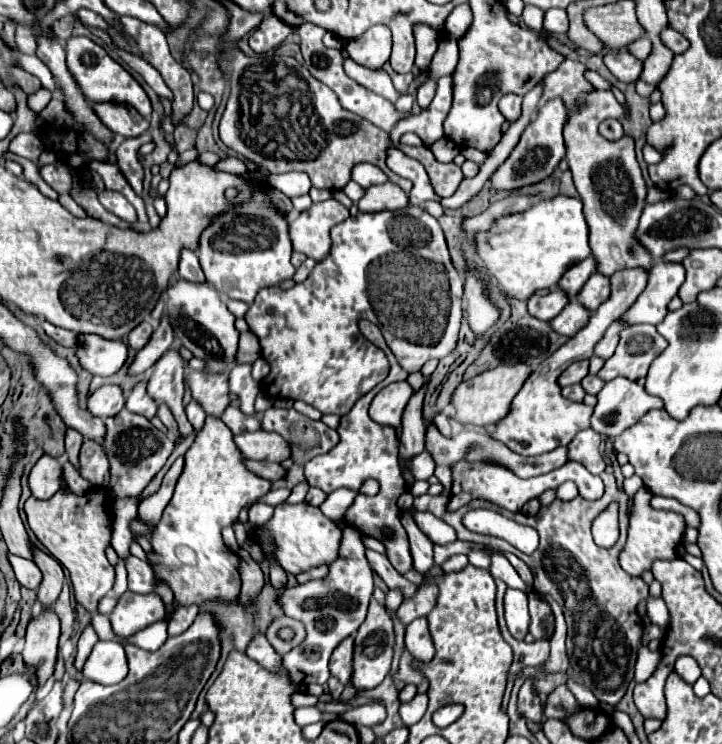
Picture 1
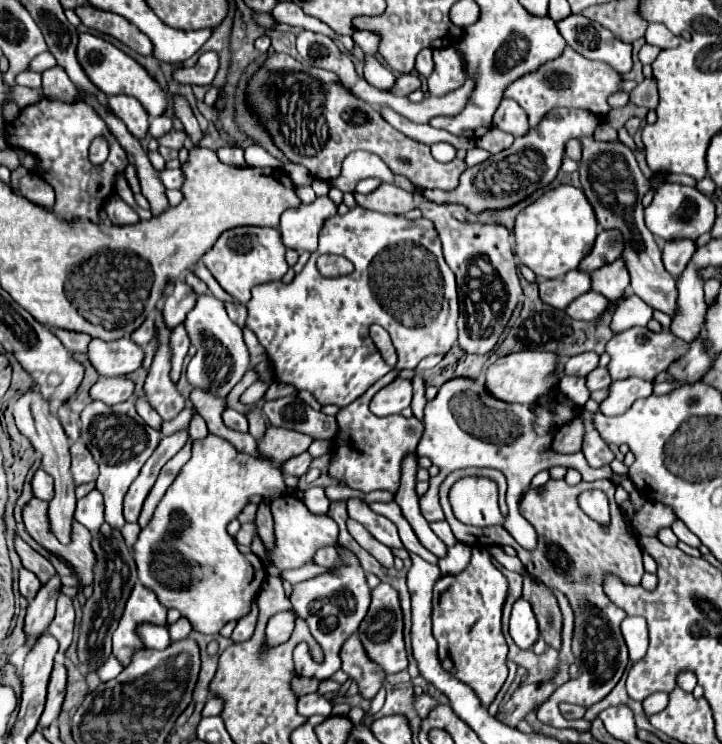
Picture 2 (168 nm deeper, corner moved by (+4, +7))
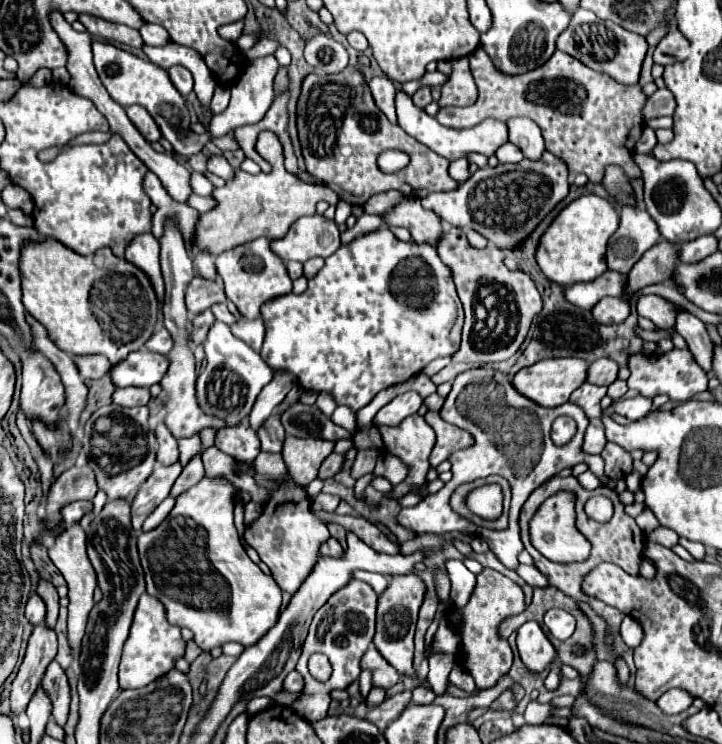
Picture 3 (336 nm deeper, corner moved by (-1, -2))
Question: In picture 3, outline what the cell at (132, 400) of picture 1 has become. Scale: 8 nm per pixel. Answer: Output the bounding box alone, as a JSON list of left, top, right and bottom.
[155,422,179,464]

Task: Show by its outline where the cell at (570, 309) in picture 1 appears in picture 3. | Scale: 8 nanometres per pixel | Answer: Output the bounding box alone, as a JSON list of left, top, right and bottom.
[591,298,629,324]

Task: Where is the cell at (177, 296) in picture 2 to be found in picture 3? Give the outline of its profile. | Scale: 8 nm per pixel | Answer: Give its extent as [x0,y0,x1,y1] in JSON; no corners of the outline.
[185,276,225,314]

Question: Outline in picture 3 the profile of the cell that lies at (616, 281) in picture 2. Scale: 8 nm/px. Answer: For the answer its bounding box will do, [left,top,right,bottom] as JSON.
[623,242,677,300]

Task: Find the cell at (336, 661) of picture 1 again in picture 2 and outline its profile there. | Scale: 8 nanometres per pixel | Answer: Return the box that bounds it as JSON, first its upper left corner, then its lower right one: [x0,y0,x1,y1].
[342,635,386,699]

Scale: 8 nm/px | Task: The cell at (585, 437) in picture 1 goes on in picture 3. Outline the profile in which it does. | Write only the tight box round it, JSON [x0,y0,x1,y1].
[601,442,633,478]

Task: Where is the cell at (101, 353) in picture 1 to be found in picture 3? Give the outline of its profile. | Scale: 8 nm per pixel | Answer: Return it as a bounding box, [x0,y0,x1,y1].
[109,350,167,388]

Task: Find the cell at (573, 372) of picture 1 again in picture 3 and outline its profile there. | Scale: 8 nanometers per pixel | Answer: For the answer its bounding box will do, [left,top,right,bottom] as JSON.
[587,358,617,386]

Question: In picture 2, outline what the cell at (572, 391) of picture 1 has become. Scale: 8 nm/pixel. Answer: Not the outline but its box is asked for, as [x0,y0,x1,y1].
[558,375,590,407]

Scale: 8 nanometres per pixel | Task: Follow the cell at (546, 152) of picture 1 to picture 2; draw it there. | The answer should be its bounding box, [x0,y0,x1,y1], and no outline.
[422,109,598,215]

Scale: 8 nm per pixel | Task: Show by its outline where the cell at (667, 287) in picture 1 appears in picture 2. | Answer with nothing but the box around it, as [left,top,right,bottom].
[662,241,696,277]

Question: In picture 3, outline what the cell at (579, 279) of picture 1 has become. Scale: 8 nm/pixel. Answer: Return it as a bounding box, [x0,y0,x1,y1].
[607,206,659,274]

